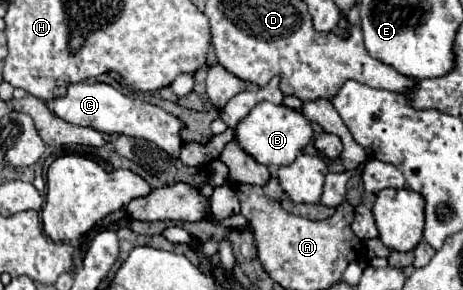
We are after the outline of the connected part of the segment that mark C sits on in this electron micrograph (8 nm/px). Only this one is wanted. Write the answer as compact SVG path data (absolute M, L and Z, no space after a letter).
M86 82L70 84L66 88L64 96L48 100L46 106L58 118L62 118L70 124L90 126L90 128L104 132L104 134L124 134L124 136L132 136L132 138L144 138L144 140L154 142L158 148L166 150L170 156L180 154L182 122L178 118L174 118L172 114L168 114L166 110L162 110L158 106L130 98L108 84L100 84L100 82L96 82L96 84L86 84Z

